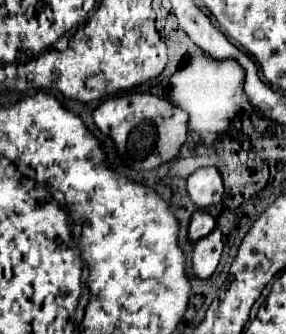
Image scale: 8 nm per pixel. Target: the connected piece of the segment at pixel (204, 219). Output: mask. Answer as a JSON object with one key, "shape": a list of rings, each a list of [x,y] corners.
{"shape":[[[197,210],[197,212],[191,216],[189,234],[187,234],[189,242],[197,242],[197,240],[205,238],[211,230],[215,230],[215,226],[217,226],[217,224],[215,224],[215,218],[213,218],[211,214]]]}

